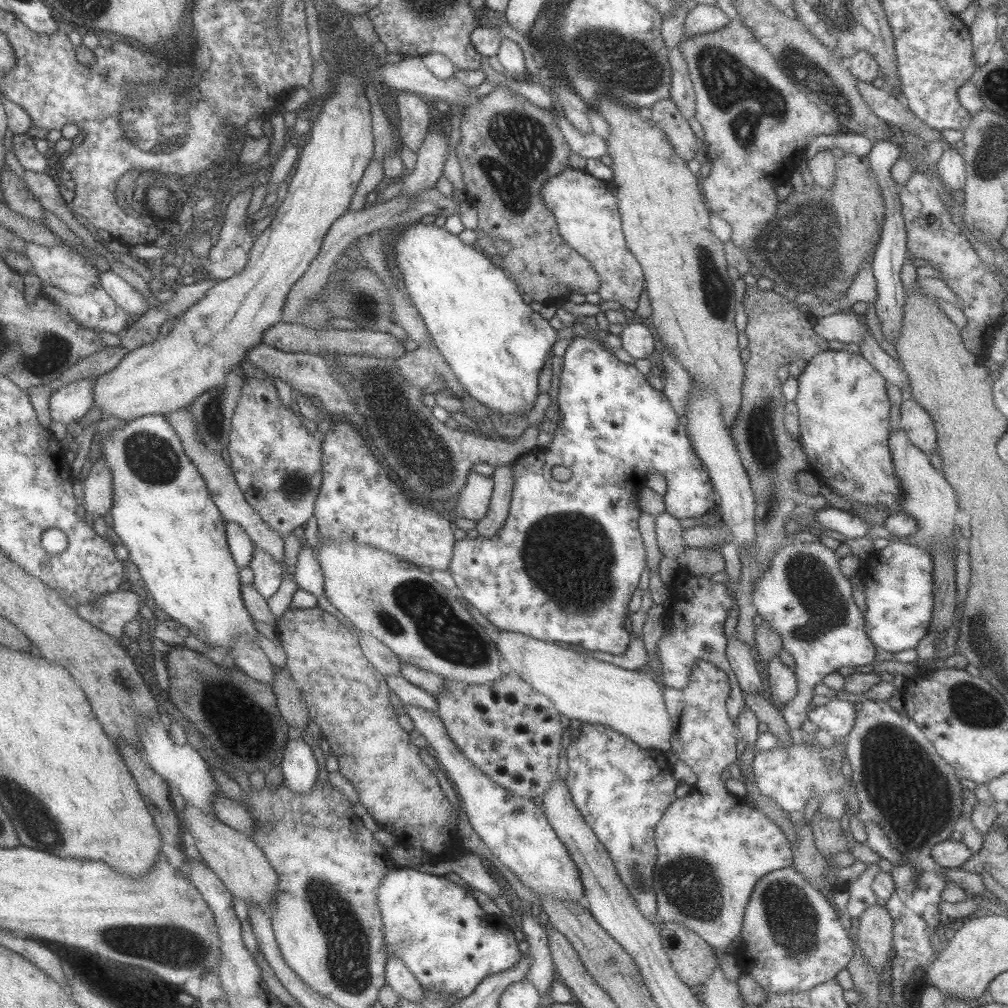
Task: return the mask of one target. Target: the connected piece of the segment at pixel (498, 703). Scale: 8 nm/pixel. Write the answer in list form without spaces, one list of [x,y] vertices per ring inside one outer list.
[[[512,673],[493,683],[478,686],[466,686],[447,677],[443,677],[443,680],[444,690],[434,697],[436,716],[441,720],[455,747],[473,766],[479,768],[502,789],[531,800],[534,796],[543,796],[543,791],[558,776],[559,747],[565,747],[568,740],[565,729],[559,725],[560,715],[552,703]]]

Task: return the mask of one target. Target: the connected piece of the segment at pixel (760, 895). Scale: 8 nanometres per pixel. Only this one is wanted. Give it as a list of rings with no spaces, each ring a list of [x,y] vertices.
[[[793,866],[763,874],[747,900],[743,922],[734,948],[730,951],[742,972],[745,972],[767,993],[797,993],[835,978],[853,957],[852,938],[837,919],[831,903],[807,882]]]

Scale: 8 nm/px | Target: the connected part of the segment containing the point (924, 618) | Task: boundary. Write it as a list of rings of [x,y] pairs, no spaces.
[[[902,540],[889,542],[884,548],[861,560],[857,574],[864,586],[864,629],[877,649],[901,652],[915,648],[925,636],[933,606],[932,572],[932,556],[927,550]]]

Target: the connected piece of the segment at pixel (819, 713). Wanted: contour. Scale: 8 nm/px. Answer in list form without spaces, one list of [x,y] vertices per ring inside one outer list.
[[[839,696],[831,698],[824,706],[808,709],[808,720],[821,730],[825,730],[834,741],[844,739],[855,723],[853,697]]]

